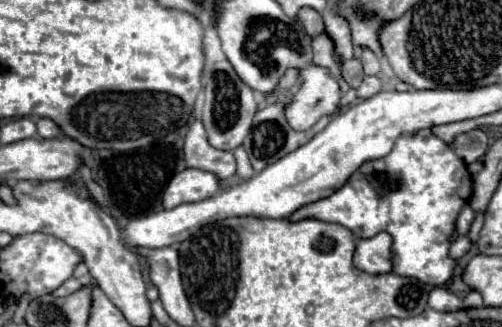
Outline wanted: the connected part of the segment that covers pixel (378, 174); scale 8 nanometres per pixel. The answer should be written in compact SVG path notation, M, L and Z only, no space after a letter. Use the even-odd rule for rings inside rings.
M422 129L414 135L400 135L396 139L396 145L388 157L382 157L380 161L368 161L364 163L344 185L344 189L338 189L328 201L316 201L316 205L308 205L308 209L300 209L300 213L294 213L290 221L316 217L322 221L336 221L344 227L348 227L358 239L370 237L380 231L390 233L392 237L392 273L402 277L416 277L418 281L424 281L432 287L442 287L452 279L456 259L450 257L450 239L456 229L456 219L462 211L462 207L472 197L472 175L466 169L466 163L442 141L438 139L430 129Z

